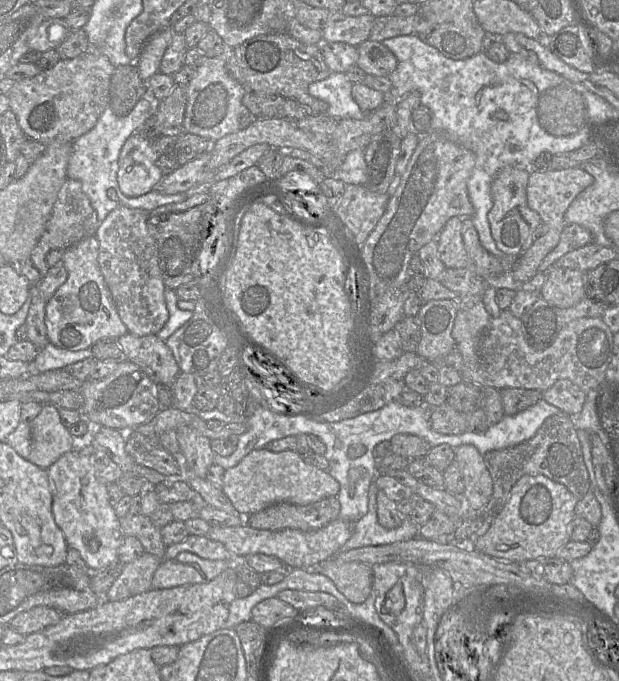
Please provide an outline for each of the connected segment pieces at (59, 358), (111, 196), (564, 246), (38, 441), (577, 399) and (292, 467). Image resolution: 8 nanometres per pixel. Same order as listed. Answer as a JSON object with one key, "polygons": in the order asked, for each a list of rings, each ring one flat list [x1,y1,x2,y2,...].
{"polygons":[[[49,343,41,349,36,359,30,363,31,371,48,372,64,369,66,366,93,357,92,349,69,351]],[[145,98,139,100,131,113,125,117,117,116,108,106,97,120,96,125,72,142,67,176,81,183,83,192,88,196,92,207,97,212,99,224,118,207,124,206,150,212,160,206,183,202,190,195,190,193,167,195,159,190,152,190,139,197,127,197,119,187,117,174,120,151,126,140,139,131,153,114,155,114,154,105]],[[566,224,557,246,548,253,538,267,537,272,546,273,552,265,566,253,592,242,591,233,577,224]],[[53,404,43,405,40,414,31,422,31,441,28,461,43,469,48,469,63,454,76,449,80,442,63,425,58,407]],[[568,379,557,380,542,393,542,398,563,413,577,416,583,407,587,393]],[[267,448,252,450,236,466,225,470,222,485,222,491,243,517,276,503,306,506,328,497,336,497,339,490,339,483,329,472,308,463,295,450,273,452]]]}

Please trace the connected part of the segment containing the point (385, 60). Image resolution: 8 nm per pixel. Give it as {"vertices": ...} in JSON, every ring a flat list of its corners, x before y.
{"vertices":[[370,39,357,46,357,66,366,74,389,77,397,68,397,58,394,53,381,42]]}

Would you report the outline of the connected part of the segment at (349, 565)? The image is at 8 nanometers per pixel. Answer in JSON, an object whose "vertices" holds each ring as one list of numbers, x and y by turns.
{"vertices":[[330,558,312,571,330,578,336,588,353,603,364,602,372,592,373,573,369,564,360,561,344,562]]}

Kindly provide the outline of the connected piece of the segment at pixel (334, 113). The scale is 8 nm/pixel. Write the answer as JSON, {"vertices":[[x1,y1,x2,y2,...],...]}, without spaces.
{"vertices":[[332,72,328,78,311,83,308,92,328,104,329,116,338,120,347,118,360,120,366,113,352,97,353,85,345,73]]}

